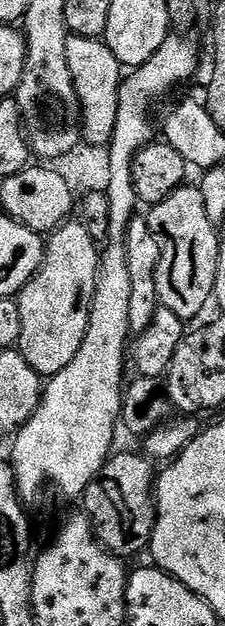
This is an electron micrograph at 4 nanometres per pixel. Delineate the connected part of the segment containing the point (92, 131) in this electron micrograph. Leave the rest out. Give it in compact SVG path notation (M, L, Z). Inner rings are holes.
M69 35L67 39L67 65L71 70L76 95L80 99L82 138L93 146L108 146L118 117L118 89L123 82L121 63L111 53L104 40Z

